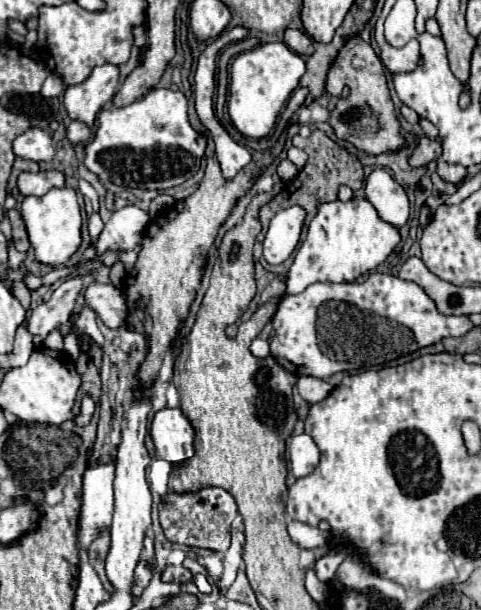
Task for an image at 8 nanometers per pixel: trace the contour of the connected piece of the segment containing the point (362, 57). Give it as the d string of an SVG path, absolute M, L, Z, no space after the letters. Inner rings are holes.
M361 37L349 39L339 51L339 57L333 61L329 69L327 93L341 97L337 99L337 105L329 117L329 125L333 127L339 141L349 141L353 147L367 155L395 153L405 147L405 137L401 135L401 123L395 115L395 105L391 101L383 63L379 61L379 57L375 57L373 47L365 43ZM343 87L349 87L347 97L341 97Z

